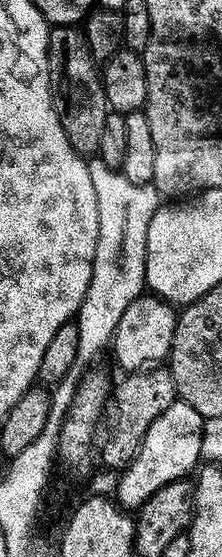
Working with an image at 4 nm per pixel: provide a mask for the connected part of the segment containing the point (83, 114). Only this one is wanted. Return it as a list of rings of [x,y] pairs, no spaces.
[[[57,25],[49,28],[48,79],[58,94],[60,126],[68,136],[69,143],[80,155],[95,154],[102,139],[108,100],[104,94],[101,74],[98,72],[98,62],[88,46],[88,38],[76,25]]]

